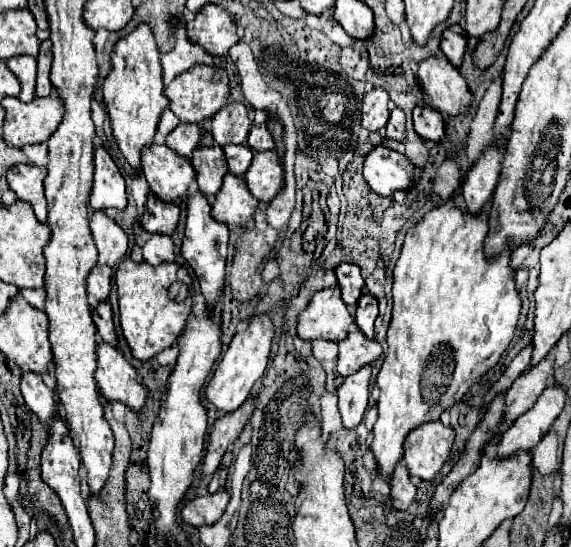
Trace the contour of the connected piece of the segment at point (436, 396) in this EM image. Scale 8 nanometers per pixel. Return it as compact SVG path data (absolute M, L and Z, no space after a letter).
M493 140L467 172L467 178L461 190L467 202L467 210L471 214L455 206L455 204L463 204L461 192L455 192L447 202L427 212L405 234L401 256L393 270L393 316L387 328L389 348L387 348L383 366L377 374L379 418L373 426L373 442L371 442L375 460L387 478L391 478L395 464L403 458L403 440L407 438L409 430L417 428L423 422L439 420L439 414L445 408L459 402L465 396L465 392L485 374L485 370L493 368L499 362L501 354L507 350L509 342L513 340L515 326L521 314L521 296L515 286L513 270L509 266L511 248L503 248L503 252L495 258L487 258L483 252L483 240L487 236L487 210L483 206L489 202L495 190L499 170L501 170L503 146L505 146L505 140Z

